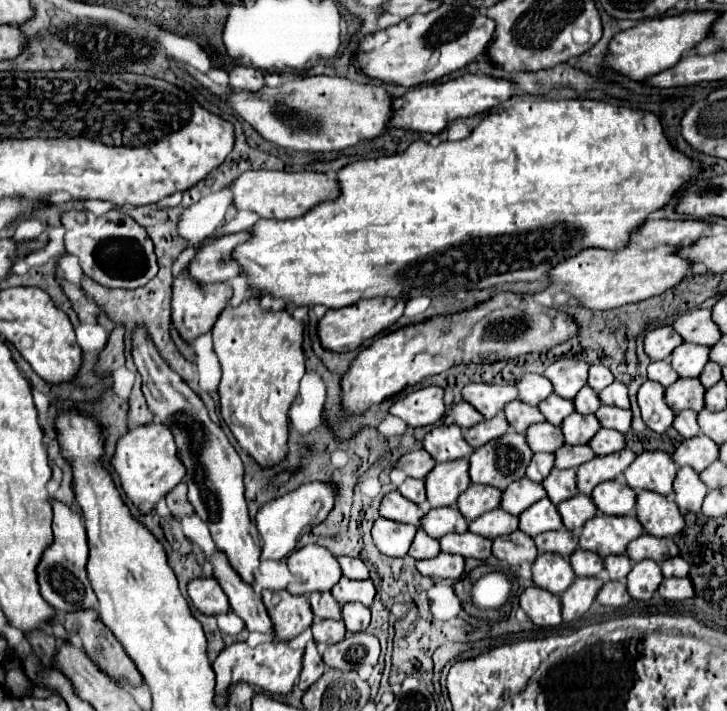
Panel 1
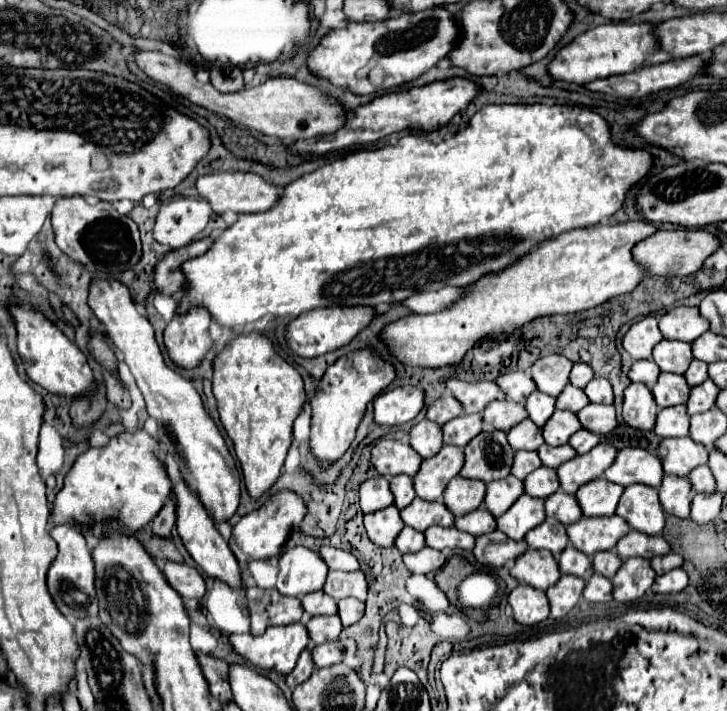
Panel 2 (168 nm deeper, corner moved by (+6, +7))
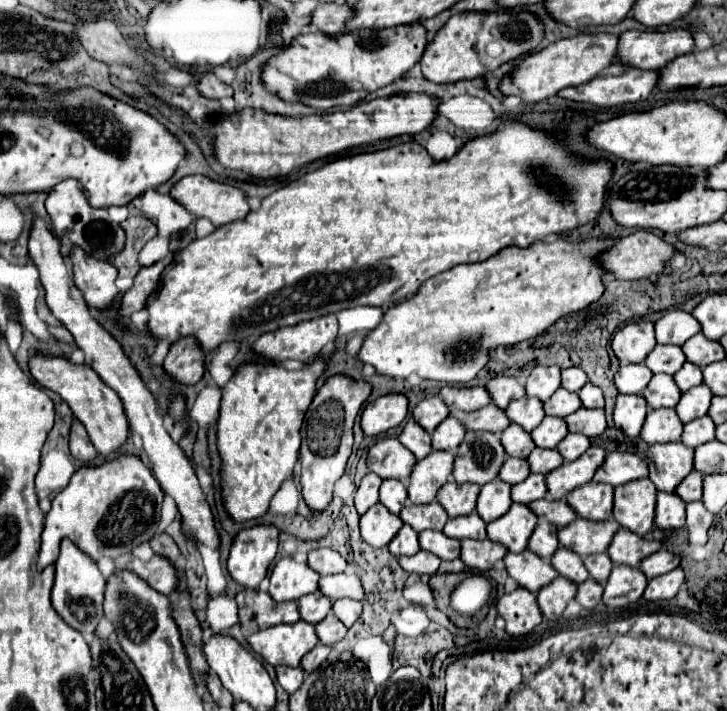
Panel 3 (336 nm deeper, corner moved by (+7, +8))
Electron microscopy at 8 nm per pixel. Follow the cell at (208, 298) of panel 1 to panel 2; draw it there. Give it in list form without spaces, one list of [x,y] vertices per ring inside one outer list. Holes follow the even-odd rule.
[[[190,309],[188,315],[174,315],[164,331],[170,361],[184,369],[198,367],[212,347],[208,327],[210,315],[206,315],[206,309]]]

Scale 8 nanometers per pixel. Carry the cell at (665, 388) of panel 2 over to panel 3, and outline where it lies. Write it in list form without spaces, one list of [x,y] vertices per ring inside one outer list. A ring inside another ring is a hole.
[[[655,374],[643,396],[651,408],[675,408],[679,404],[681,390],[677,388],[673,376]]]

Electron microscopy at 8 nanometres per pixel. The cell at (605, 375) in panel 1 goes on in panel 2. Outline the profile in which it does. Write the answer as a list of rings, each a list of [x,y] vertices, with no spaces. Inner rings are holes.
[[[576,363],[576,365],[572,367],[572,371],[570,371],[570,383],[572,383],[574,387],[586,387],[592,377],[594,377],[594,371],[592,371],[592,367],[586,365],[586,363]]]

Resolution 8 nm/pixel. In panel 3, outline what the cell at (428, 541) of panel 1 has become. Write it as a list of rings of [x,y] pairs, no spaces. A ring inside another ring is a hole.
[[[405,524],[397,536],[391,540],[389,550],[393,556],[413,556],[419,552],[419,542],[417,542],[417,532],[413,532],[413,528],[409,528],[409,524]]]

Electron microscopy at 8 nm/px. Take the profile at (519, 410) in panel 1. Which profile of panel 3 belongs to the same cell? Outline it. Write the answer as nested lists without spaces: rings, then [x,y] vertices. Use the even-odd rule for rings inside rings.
[[[489,404],[485,408],[479,408],[475,412],[461,412],[451,410],[451,416],[461,420],[465,428],[469,430],[489,430],[489,432],[503,432],[511,420],[505,416],[505,410],[497,408],[495,404]]]

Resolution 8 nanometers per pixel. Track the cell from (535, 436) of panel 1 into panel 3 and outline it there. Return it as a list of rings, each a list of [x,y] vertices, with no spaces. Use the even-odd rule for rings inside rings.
[[[511,424],[509,428],[503,430],[503,434],[501,434],[501,444],[505,446],[505,452],[507,452],[509,456],[517,456],[517,458],[529,456],[531,450],[535,448],[531,434],[525,432],[523,428],[517,428],[517,424]]]

